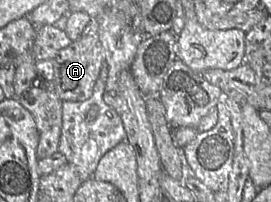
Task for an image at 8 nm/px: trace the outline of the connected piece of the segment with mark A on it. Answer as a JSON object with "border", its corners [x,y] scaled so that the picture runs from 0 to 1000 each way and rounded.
{"border":[[[321,173],[196,287],[199,426],[229,500],[306,505],[328,490],[387,317],[387,262],[362,173]]]}

